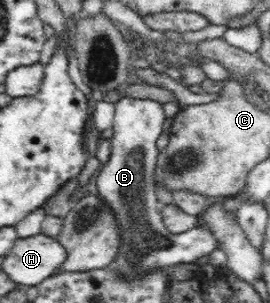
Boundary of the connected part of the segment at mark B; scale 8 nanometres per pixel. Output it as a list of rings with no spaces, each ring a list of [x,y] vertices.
[[[123,97],[120,101],[114,103],[117,107],[113,115],[113,135],[110,139],[111,154],[108,163],[102,165],[99,175],[96,175],[96,185],[98,195],[109,203],[109,206],[115,210],[121,226],[121,249],[118,251],[118,257],[110,263],[111,267],[123,267],[123,271],[135,271],[135,267],[151,267],[151,263],[163,263],[163,268],[175,264],[188,264],[191,261],[197,261],[197,257],[209,255],[212,251],[220,247],[220,243],[213,235],[213,232],[206,227],[193,227],[183,233],[171,233],[167,230],[163,216],[161,216],[161,203],[157,200],[155,194],[155,166],[157,156],[160,151],[157,148],[157,139],[163,133],[165,125],[165,112],[161,103],[152,99],[133,99]]]

